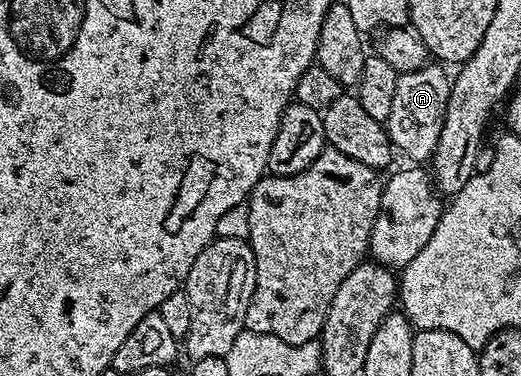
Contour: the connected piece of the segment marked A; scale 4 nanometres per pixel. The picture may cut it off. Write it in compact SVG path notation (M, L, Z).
M431 61L413 73L400 75L397 81L397 90L393 96L393 113L389 113L385 126L392 148L398 154L400 151L401 154L408 155L411 158L408 160L430 160L433 149L437 149L437 137L441 137L452 80L452 76L446 75L442 69L444 70L438 62Z

